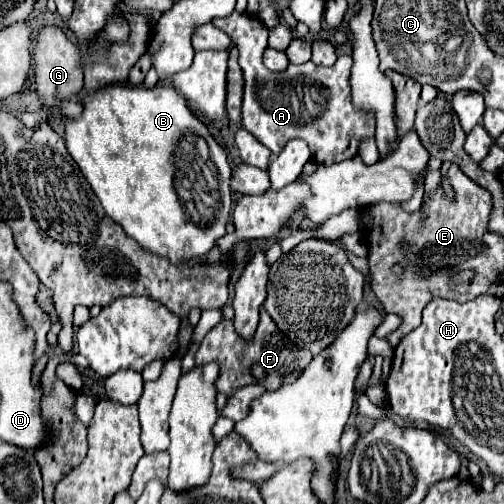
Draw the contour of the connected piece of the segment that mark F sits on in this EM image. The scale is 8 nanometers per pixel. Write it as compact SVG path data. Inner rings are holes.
M261 309L261 321L257 327L255 337L247 343L241 341L241 337L233 329L233 321L221 321L215 325L203 339L199 351L195 353L195 363L203 365L209 361L219 361L221 371L219 379L215 383L217 391L231 397L237 389L251 385L251 383L261 383L265 391L277 391L283 383L293 383L305 367L311 363L313 355L311 351L299 347L297 343L289 341L273 323L273 319L267 315L265 309Z

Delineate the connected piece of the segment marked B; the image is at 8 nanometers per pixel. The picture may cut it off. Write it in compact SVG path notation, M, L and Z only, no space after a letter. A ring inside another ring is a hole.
M115 85L115 87L103 87L103 91L95 91L95 95L87 95L85 99L85 111L79 119L73 119L67 123L65 127L65 143L67 143L67 151L71 153L71 157L75 159L75 163L79 165L81 173L85 175L87 183L91 185L91 189L95 191L95 195L99 197L105 213L115 221L119 223L125 233L135 239L143 249L149 249L153 251L155 255L161 255L161 257L167 257L171 265L181 265L183 261L187 259L193 259L193 257L199 257L199 255L205 255L209 253L213 247L215 247L215 241L219 237L225 235L225 225L227 225L227 219L231 215L231 187L229 187L229 179L231 179L231 167L229 167L229 161L227 161L227 155L225 151L217 145L217 141L211 137L209 129L189 111L183 95L177 95L177 91L173 87L153 87L153 89L147 89L147 87L129 87L129 85ZM201 175L201 207L207 207L207 211L201 211L201 219L199 219L199 211L197 207L193 207L193 199L195 199L195 181L197 177Z

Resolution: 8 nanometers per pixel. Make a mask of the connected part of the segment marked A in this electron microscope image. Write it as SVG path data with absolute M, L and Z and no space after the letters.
M235 11L233 15L213 19L211 23L225 31L239 49L239 65L245 77L243 125L265 147L269 147L273 155L277 155L289 139L301 137L313 151L313 161L321 165L333 165L347 157L355 157L361 141L375 135L375 123L371 123L371 115L355 111L351 103L349 55L339 55L331 67L307 61L303 65L289 65L289 69L281 73L273 73L263 65L263 51L268 47L269 30L261 19Z

